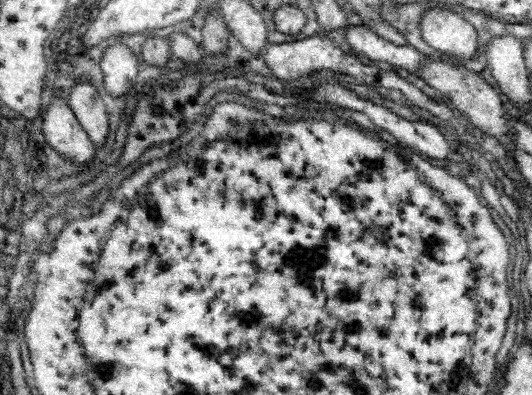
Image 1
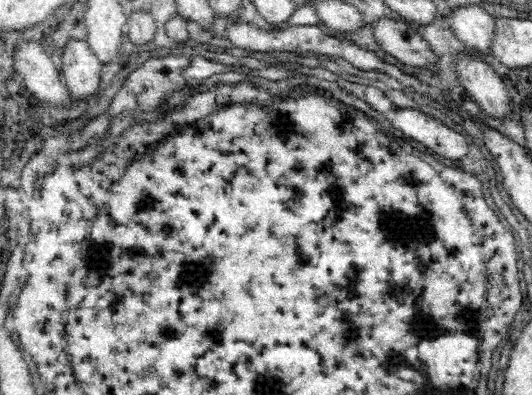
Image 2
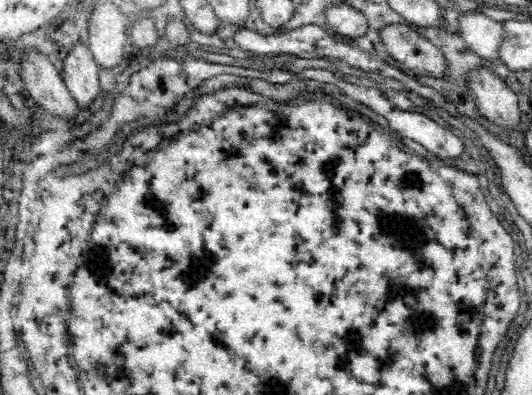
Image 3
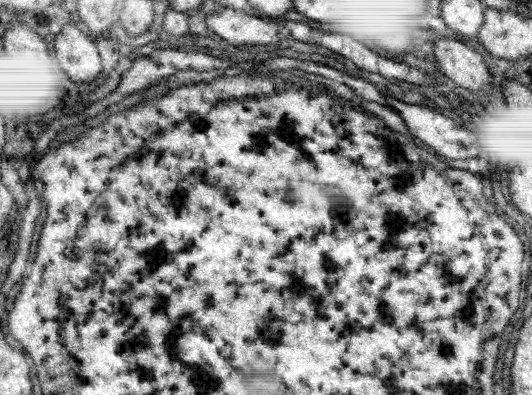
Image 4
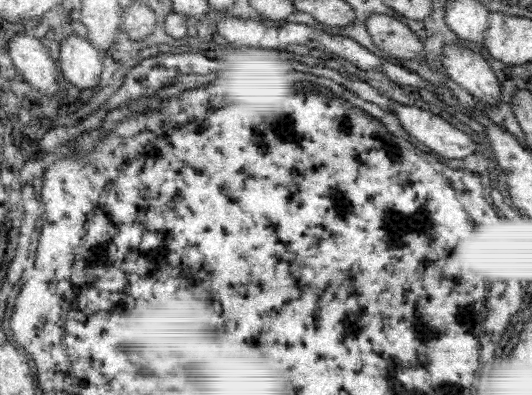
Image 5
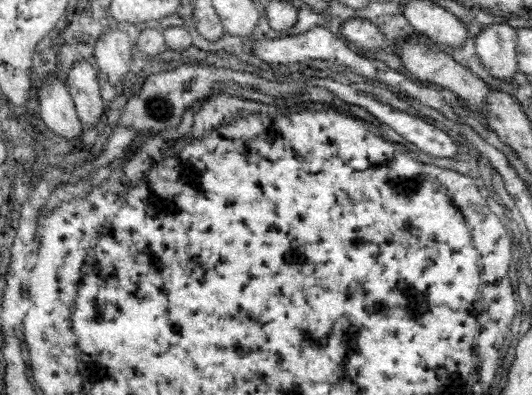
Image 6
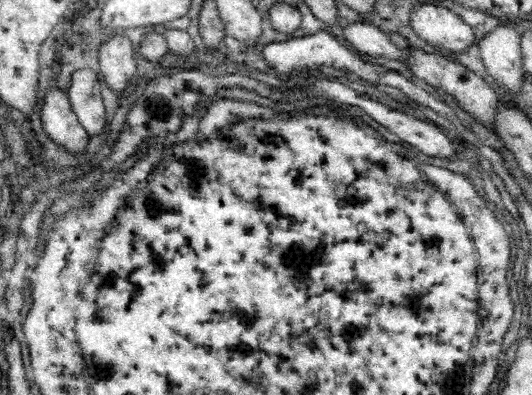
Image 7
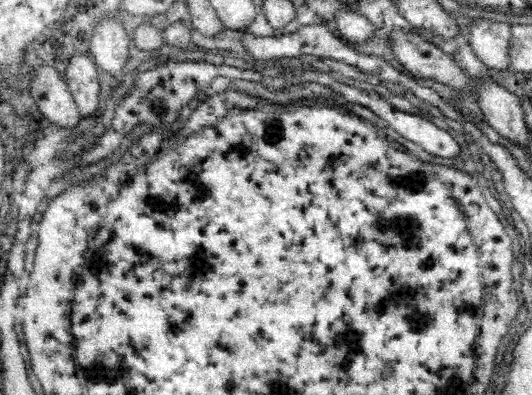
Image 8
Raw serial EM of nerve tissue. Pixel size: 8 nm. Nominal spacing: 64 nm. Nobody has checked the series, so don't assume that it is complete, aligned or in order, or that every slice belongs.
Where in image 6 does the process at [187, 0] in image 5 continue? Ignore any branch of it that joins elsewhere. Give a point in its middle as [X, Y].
[207, 22]

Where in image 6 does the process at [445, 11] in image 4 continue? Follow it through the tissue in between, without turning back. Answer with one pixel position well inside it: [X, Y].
[496, 44]

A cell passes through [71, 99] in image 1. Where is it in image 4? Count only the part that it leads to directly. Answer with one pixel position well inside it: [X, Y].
[77, 55]

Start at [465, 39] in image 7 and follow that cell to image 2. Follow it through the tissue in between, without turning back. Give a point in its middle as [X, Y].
[418, 8]

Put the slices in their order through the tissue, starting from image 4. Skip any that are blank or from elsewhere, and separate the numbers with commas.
4, 5, 2, 3, 8, 6, 7, 1

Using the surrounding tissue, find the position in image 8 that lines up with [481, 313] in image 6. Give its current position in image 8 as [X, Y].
[481, 313]

